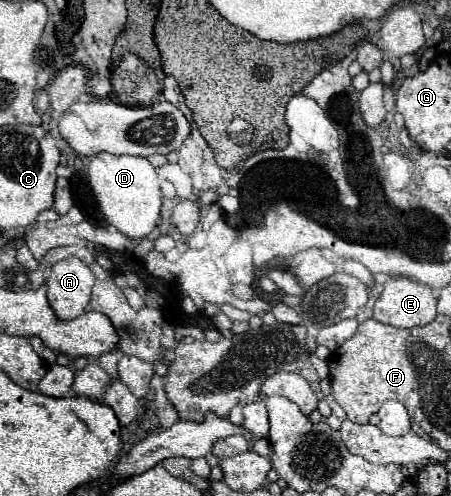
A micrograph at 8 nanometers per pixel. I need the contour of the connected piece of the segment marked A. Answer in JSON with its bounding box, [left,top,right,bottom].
[47,258,95,320]

